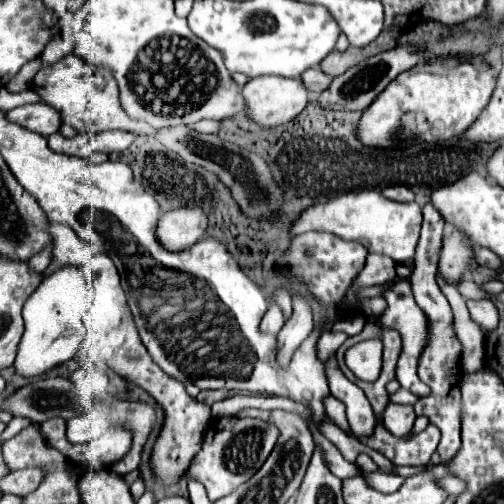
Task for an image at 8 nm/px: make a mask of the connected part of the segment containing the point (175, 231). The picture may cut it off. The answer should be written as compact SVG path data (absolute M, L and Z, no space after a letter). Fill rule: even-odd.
M178 208L164 212L156 226L156 240L164 244L170 252L180 252L190 248L206 230L206 214L202 208Z

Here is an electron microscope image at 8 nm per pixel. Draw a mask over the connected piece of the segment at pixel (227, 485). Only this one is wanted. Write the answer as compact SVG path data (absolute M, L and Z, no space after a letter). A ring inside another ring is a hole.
M216 418L212 420L210 428L204 434L202 450L194 456L190 466L190 476L198 480L212 502L222 496L234 492L240 484L250 480L266 462L268 454L272 452L280 432L274 424L258 420L258 418Z

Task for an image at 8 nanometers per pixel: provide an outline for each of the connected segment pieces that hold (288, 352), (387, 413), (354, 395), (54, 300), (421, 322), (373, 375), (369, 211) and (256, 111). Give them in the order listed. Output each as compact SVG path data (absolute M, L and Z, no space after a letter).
M296 294L292 298L294 314L284 324L284 328L278 332L278 354L276 362L280 366L288 366L288 360L292 358L292 352L308 338L308 332L312 332L312 312L306 298Z
M388 402L384 412L382 412L382 424L394 436L404 436L404 432L410 432L410 428L414 426L414 420L416 420L414 408L408 406L408 404L392 404L392 402Z
M332 358L326 364L326 374L328 374L332 396L336 396L338 400L342 400L346 404L348 422L350 422L354 436L356 438L372 436L372 428L376 426L376 418L374 418L374 412L372 412L372 406L370 406L366 394L356 384L352 384L342 374L342 370L338 370L336 358Z
M62 266L52 276L44 278L34 294L26 300L24 316L24 336L18 344L18 356L14 362L16 374L24 378L44 376L52 368L72 360L86 336L82 314L86 310L88 278L78 266Z
M400 280L396 284L392 284L392 288L388 290L388 294L384 296L388 302L388 308L382 314L382 324L386 328L396 328L402 334L402 356L398 360L396 366L396 380L400 382L402 388L412 390L412 394L416 396L424 396L428 394L428 386L418 378L416 374L416 364L418 364L418 356L422 352L422 348L426 346L426 338L428 338L428 320L424 316L424 312L418 308L414 296L412 296L412 288L408 284L408 280Z
M380 340L358 342L356 346L346 350L346 366L360 378L360 380L376 380L378 378L378 362L382 356Z
M376 190L364 192L348 192L344 196L336 196L324 204L308 206L290 226L292 234L302 232L330 232L342 240L354 240L364 244L370 254L386 254L396 262L406 262L414 256L422 224L422 208L416 202L392 202L384 198Z
M258 76L242 88L242 96L246 102L248 120L260 124L260 128L278 128L282 124L288 124L308 104L308 90L304 88L302 80L284 76Z

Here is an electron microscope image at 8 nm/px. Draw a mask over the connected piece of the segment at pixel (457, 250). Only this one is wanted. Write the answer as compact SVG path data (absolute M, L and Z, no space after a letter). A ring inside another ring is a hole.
M454 230L450 238L442 242L440 266L438 272L450 284L456 284L464 276L468 276L468 260L472 258L472 246L468 244L466 236L460 230Z

